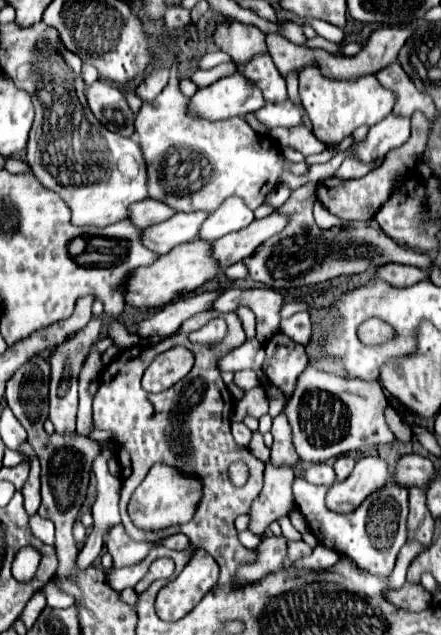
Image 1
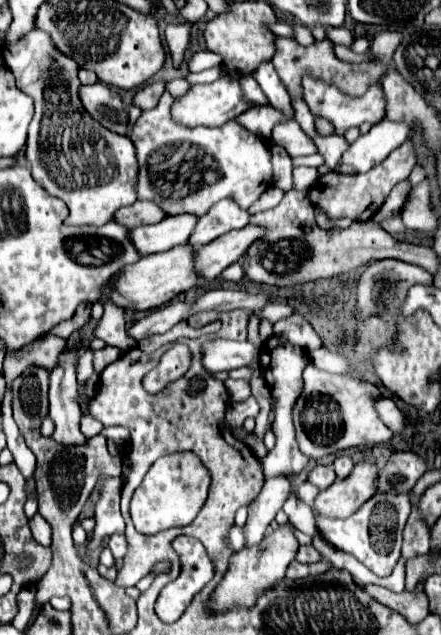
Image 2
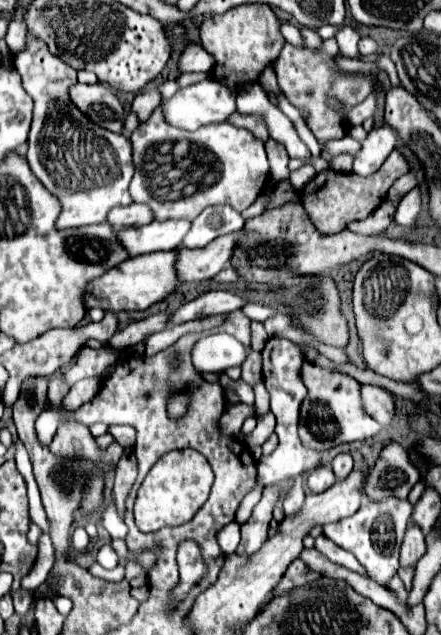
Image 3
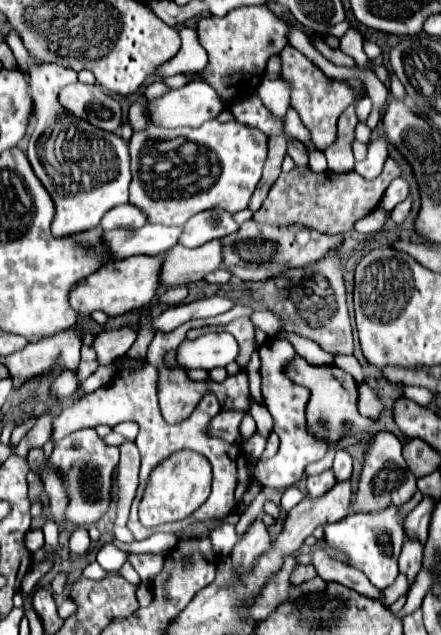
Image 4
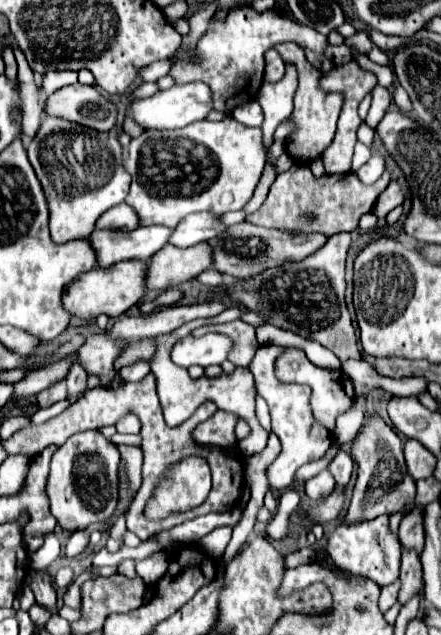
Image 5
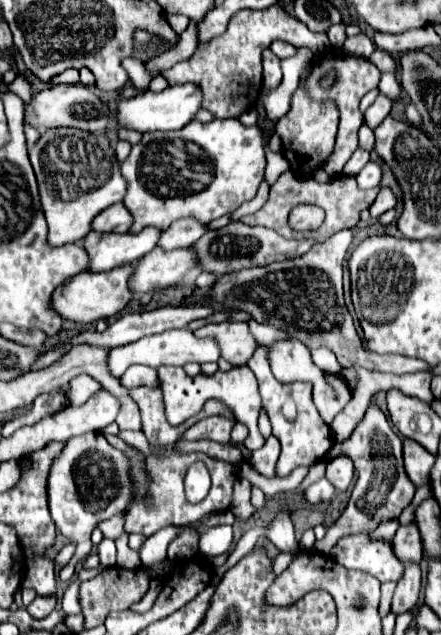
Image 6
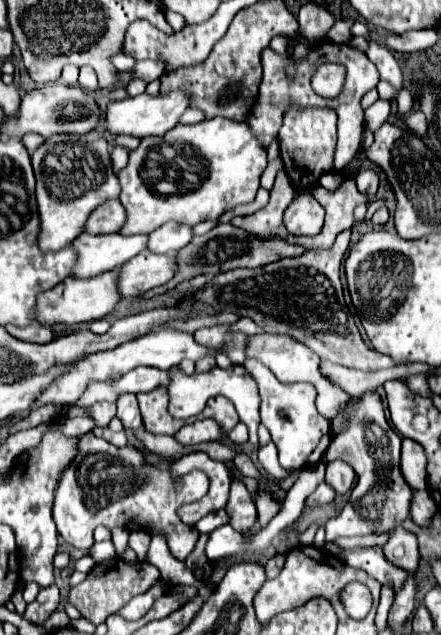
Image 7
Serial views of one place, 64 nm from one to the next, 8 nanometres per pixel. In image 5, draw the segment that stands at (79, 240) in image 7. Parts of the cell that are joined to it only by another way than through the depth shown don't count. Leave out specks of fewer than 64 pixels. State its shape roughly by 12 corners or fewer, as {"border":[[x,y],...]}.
{"border":[[166,226],[94,230],[96,266],[148,260],[172,234]]}

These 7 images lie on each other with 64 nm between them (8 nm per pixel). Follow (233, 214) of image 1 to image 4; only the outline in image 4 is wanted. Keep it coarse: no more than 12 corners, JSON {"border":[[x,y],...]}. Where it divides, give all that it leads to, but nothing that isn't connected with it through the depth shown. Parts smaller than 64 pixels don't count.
{"border":[[222,208],[198,212],[184,224],[180,244],[198,248],[236,232]]}

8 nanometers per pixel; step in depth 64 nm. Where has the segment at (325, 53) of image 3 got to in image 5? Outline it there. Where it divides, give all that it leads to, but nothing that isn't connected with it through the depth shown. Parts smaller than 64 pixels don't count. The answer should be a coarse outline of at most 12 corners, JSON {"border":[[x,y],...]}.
{"border":[[292,42],[278,44],[296,64],[296,124],[286,152],[308,166],[332,144],[340,94],[318,86],[320,72]]}

